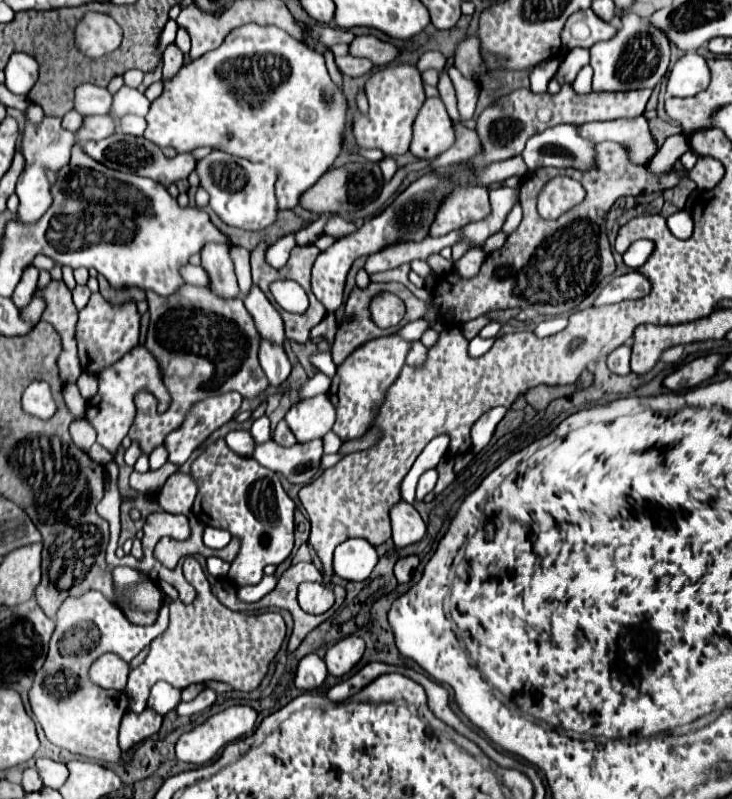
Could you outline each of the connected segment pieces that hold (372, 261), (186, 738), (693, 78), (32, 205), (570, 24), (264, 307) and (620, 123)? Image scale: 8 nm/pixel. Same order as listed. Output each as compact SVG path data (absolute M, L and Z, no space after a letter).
M451 231L445 237L427 237L421 243L399 243L399 245L391 245L375 255L371 255L365 263L365 271L371 273L381 273L381 271L389 271L395 269L407 261L413 259L421 259L427 261L427 257L431 253L439 253L443 247L453 247L461 241L463 233L461 231Z
M235 705L229 707L213 717L209 717L203 725L197 725L195 729L183 733L175 745L177 751L177 759L185 761L185 763L193 763L193 765L205 765L209 763L227 743L239 739L241 735L249 735L255 729L255 721L257 721L257 711L251 709L249 705Z
M685 53L671 69L667 95L691 97L707 89L709 83L711 83L711 73L707 61L699 53Z
M45 115L41 123L25 121L23 139L21 139L21 153L25 157L25 169L17 181L17 197L19 197L19 209L17 215L23 223L35 223L43 213L51 207L51 183L47 179L47 171L57 173L63 169L71 157L71 149L75 145L75 135L71 131L65 131L61 127L59 117Z
M591 9L575 13L567 23L561 33L563 47L575 49L591 49L599 41L609 41L609 37L615 37L617 29L611 23L601 21Z
M255 285L251 287L251 293L243 299L247 311L255 319L257 331L261 333L263 339L271 341L273 345L283 347L285 343L285 329L283 329L283 319L277 313L277 309L271 305L271 301L257 289Z
M635 117L635 119L615 119L615 121L603 121L603 123L585 123L581 125L583 137L589 137L595 143L601 141L615 141L625 147L629 147L631 161L635 163L649 163L655 155L655 141L651 139L647 119Z

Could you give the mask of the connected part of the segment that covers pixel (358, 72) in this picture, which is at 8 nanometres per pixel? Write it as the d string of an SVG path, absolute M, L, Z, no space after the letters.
M345 55L345 57L335 57L335 65L337 69L347 75L347 77L361 77L365 73L371 71L373 63L367 61L367 59L357 59L357 57L351 57L351 55Z

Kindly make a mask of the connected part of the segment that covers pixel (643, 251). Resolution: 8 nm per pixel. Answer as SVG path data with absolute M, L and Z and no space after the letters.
M635 241L627 251L625 251L625 255L623 255L623 261L625 261L625 265L627 267L631 267L631 269L639 269L645 261L647 261L647 257L651 255L651 251L653 251L653 243L651 241Z

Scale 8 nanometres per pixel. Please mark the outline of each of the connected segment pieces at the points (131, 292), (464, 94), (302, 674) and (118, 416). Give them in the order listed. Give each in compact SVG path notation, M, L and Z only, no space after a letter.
M99 275L99 293L101 293L109 303L115 305L125 302L129 303L129 301L139 303L139 301L145 299L145 291L141 291L141 289L119 289L119 291L111 289L111 285L109 285L103 275Z
M451 66L447 71L453 85L455 85L455 92L457 101L459 101L459 113L461 117L473 119L475 115L475 105L477 105L477 97L479 97L479 85L467 77L463 77L461 73Z
M311 653L299 661L299 667L295 673L295 687L297 689L305 689L305 691L317 689L323 685L325 679L327 679L327 667L319 655Z
M137 345L123 359L119 359L115 365L109 365L99 373L99 403L97 403L97 397L89 401L89 405L87 405L87 421L97 431L97 443L101 443L111 453L115 453L117 447L121 445L121 441L125 439L127 425L133 423L133 417L135 417L133 395L137 391L141 391L141 389L151 391L156 397L159 412L166 411L169 407L170 398L167 387L161 381L159 365L157 365L155 357L141 345Z

